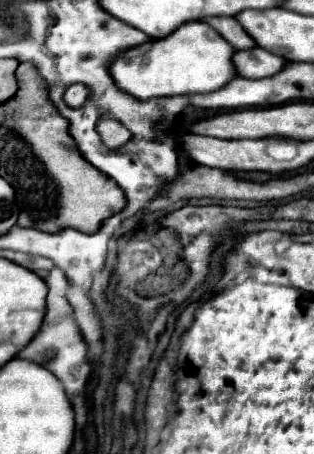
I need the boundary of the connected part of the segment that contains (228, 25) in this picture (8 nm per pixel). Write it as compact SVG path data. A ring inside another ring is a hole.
M218 17L218 19L202 19L204 23L208 23L212 29L216 29L234 49L250 49L256 43L252 41L252 37L238 25L238 21L234 17L226 19L226 17Z

